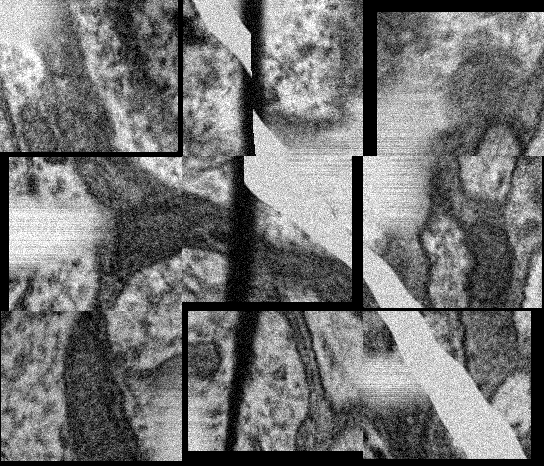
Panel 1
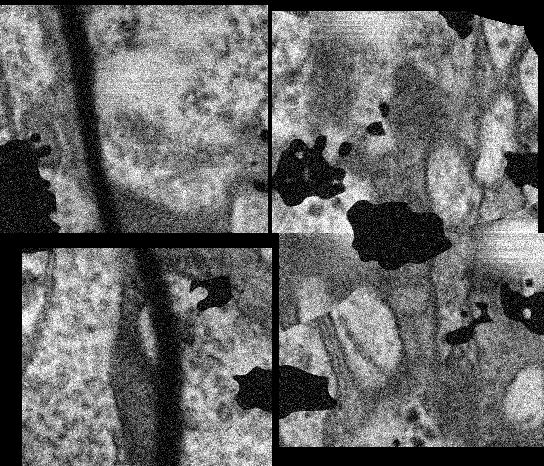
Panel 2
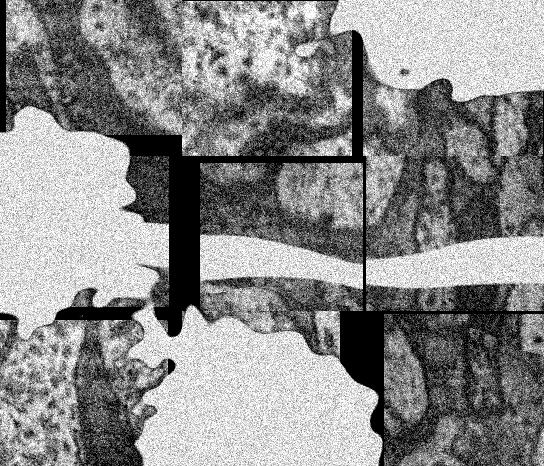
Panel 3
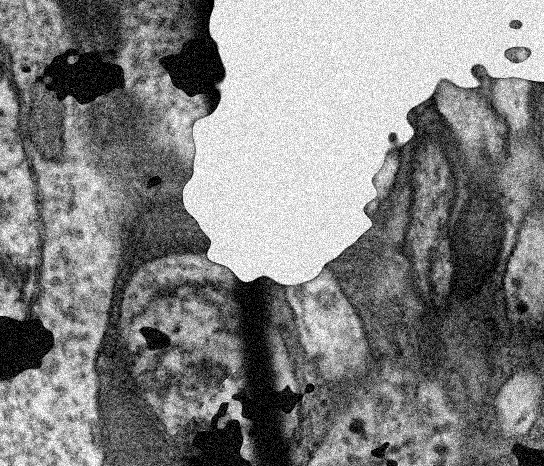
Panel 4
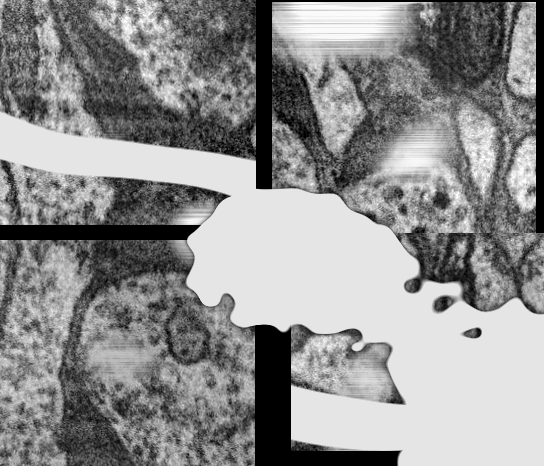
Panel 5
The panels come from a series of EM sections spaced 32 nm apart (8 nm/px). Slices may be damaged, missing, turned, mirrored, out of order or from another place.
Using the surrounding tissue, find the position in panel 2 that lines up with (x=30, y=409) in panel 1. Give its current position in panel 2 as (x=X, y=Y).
(x=81, y=412)

